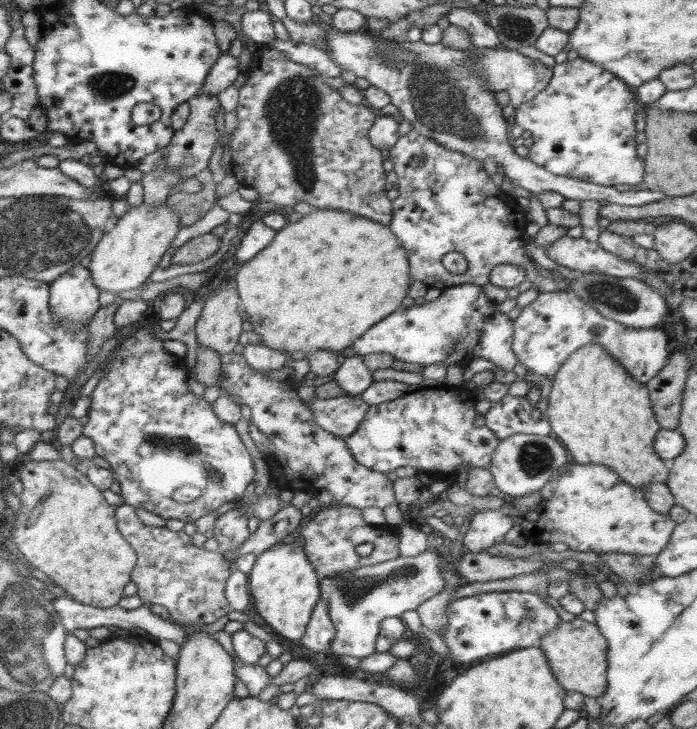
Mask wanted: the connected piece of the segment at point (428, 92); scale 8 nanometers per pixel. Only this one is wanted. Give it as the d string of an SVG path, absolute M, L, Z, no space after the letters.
M325 26L325 41L329 46L332 60L344 70L354 72L356 76L366 79L372 86L384 90L390 102L399 110L398 119L407 120L412 128L435 140L442 147L466 154L466 156L485 161L493 158L497 165L504 169L504 176L515 187L526 189L532 195L542 192L556 192L564 199L606 201L622 206L642 206L650 202L658 202L666 197L662 192L654 192L643 188L639 192L632 190L621 192L613 187L580 181L568 176L555 176L543 167L521 158L508 143L509 126L502 115L502 107L482 79L467 72L467 58L470 49L455 49L426 42L402 41L401 50L415 52L415 61L403 67L396 68L387 65L387 53L391 48L384 43L377 43L372 37L361 32L342 32L337 28Z

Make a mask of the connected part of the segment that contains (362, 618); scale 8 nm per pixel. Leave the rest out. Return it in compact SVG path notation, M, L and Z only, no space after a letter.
M427 548L418 556L399 556L380 564L365 566L349 572L344 578L320 578L320 599L327 600L329 615L333 626L336 627L336 636L332 640L329 652L334 656L346 655L361 660L366 656L376 654L376 640L382 620L392 616L401 617L406 610L416 610L422 602L442 592L446 581L440 575L440 571L448 566L449 562L442 553L439 553L438 549Z

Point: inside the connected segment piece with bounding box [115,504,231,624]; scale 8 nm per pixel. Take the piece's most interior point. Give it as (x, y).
(189, 581)

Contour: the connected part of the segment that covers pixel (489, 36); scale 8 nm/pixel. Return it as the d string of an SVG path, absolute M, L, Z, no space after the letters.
M453 8L447 16L450 25L465 28L471 36L472 46L496 48L501 45L497 32L474 10Z

